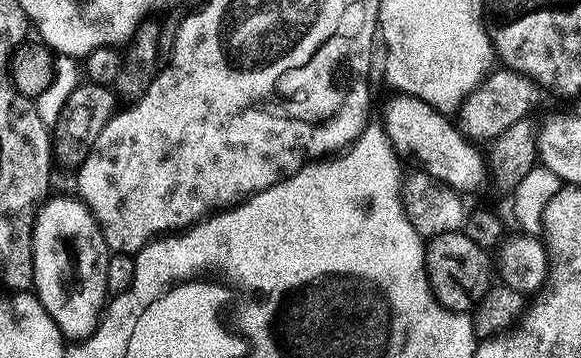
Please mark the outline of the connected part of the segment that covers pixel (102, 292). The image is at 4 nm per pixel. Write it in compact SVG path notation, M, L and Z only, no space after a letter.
M56 197L45 200L36 214L36 226L32 232L32 262L34 279L32 284L36 298L60 328L60 334L69 342L85 341L99 327L101 316L110 294L107 289L107 267L110 250L104 242L100 224L92 218L92 212L84 202L72 197Z

